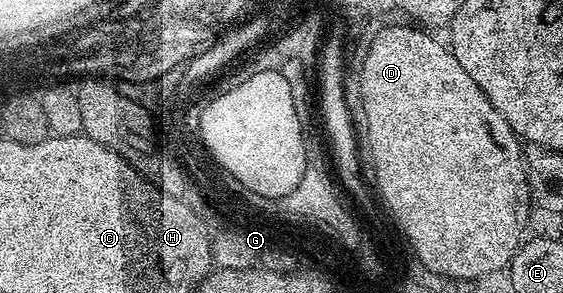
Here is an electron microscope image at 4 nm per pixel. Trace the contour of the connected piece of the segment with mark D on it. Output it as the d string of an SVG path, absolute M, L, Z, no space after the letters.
M422 27L415 32L410 32L408 29L390 29L390 32L386 33L380 31L368 47L361 72L360 95L363 96L365 115L368 118L368 142L372 145L375 173L380 176L386 197L389 197L390 205L394 206L398 217L402 218L403 225L406 225L407 232L410 232L410 237L418 247L418 253L423 255L430 266L458 276L473 276L475 273L485 272L494 275L505 270L527 236L526 220L530 217L532 202L530 184L526 179L524 145L518 134L512 131L504 115L500 115L500 111L492 107L488 95L484 95L484 91L476 87L476 79L472 79L472 75L468 75L468 71L460 67L460 63L449 48L425 32L429 33Z

